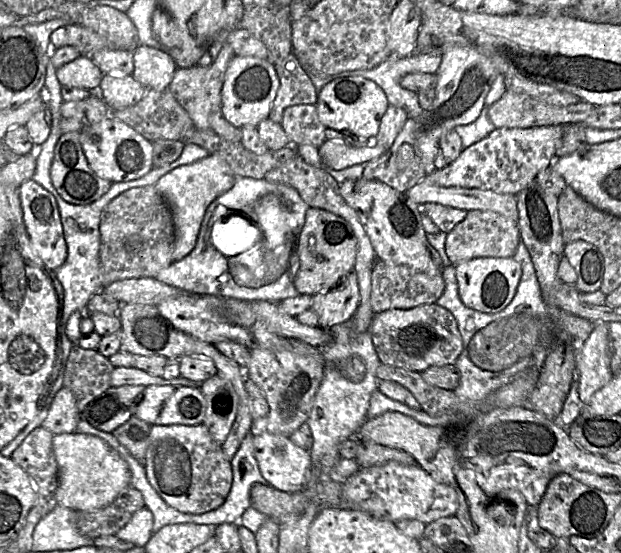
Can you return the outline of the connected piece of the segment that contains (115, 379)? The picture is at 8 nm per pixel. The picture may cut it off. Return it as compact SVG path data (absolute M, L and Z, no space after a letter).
M114 368L111 373L111 387L120 387L124 385L142 385L145 387L180 385L200 388L200 383L180 376L175 379L165 380L162 377L152 376L147 372L137 368Z

